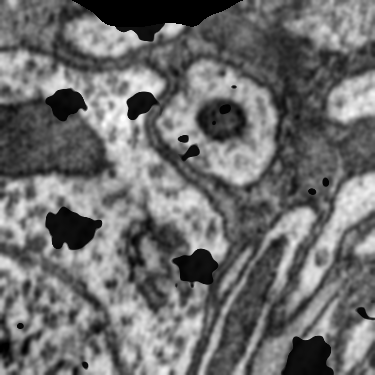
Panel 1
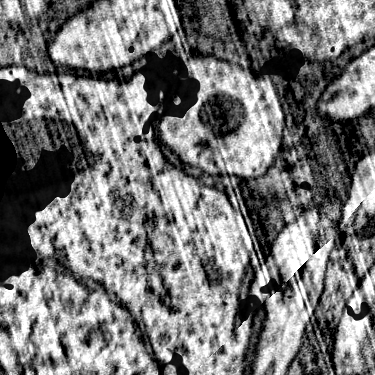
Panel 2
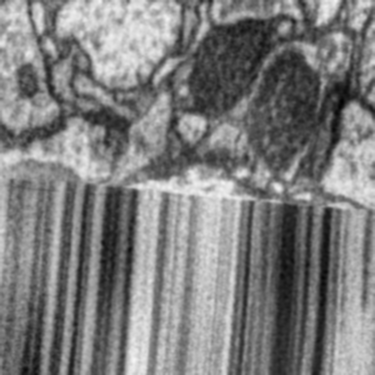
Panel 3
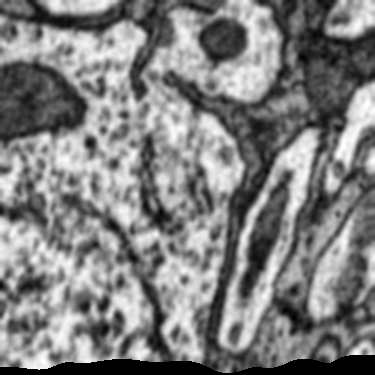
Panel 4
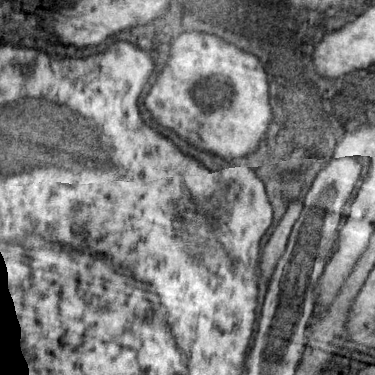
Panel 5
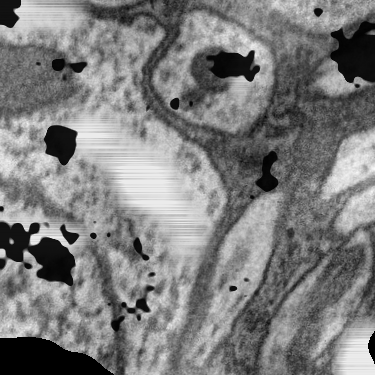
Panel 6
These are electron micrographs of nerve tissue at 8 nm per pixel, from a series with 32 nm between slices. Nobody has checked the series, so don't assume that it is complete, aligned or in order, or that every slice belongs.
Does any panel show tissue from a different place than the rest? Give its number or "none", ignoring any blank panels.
3

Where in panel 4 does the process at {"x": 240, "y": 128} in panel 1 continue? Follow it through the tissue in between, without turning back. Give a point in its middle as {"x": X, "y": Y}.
{"x": 228, "y": 46}

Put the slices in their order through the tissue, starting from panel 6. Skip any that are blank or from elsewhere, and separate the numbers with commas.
6, 2, 4, 1, 5

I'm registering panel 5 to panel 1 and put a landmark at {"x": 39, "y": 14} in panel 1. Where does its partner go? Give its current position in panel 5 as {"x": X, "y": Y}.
{"x": 15, "y": 9}

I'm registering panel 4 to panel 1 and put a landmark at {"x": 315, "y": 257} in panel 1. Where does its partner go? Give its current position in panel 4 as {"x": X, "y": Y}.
{"x": 331, "y": 172}

